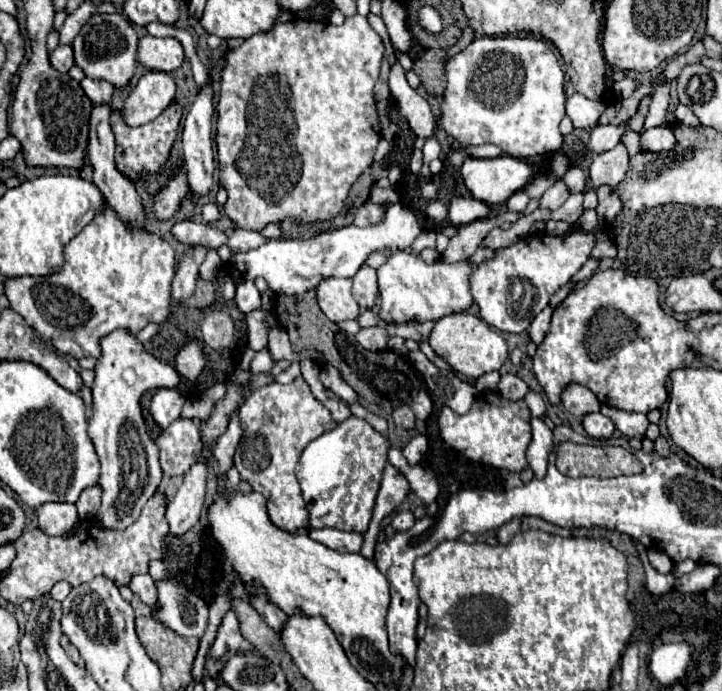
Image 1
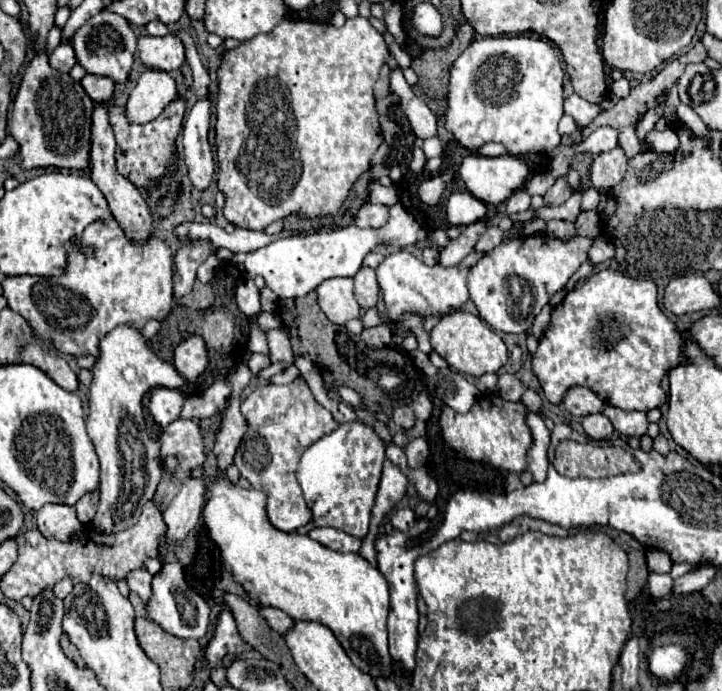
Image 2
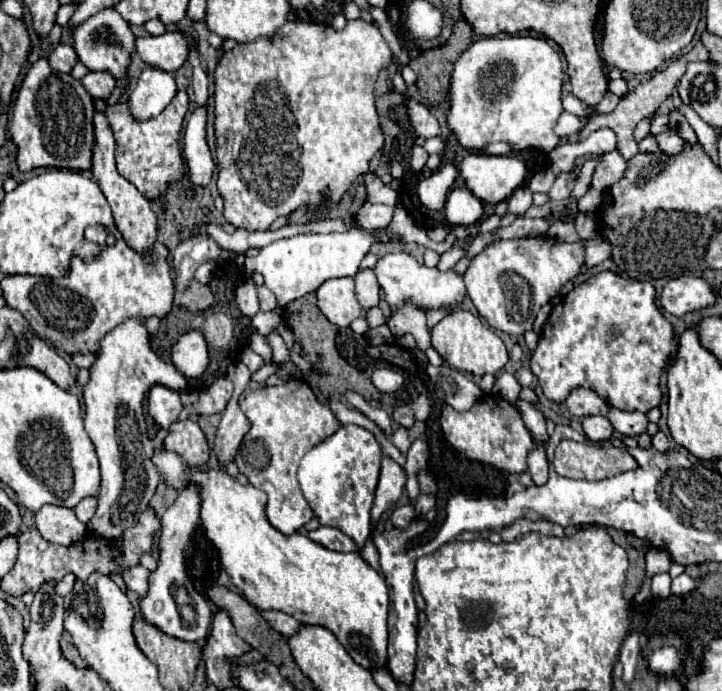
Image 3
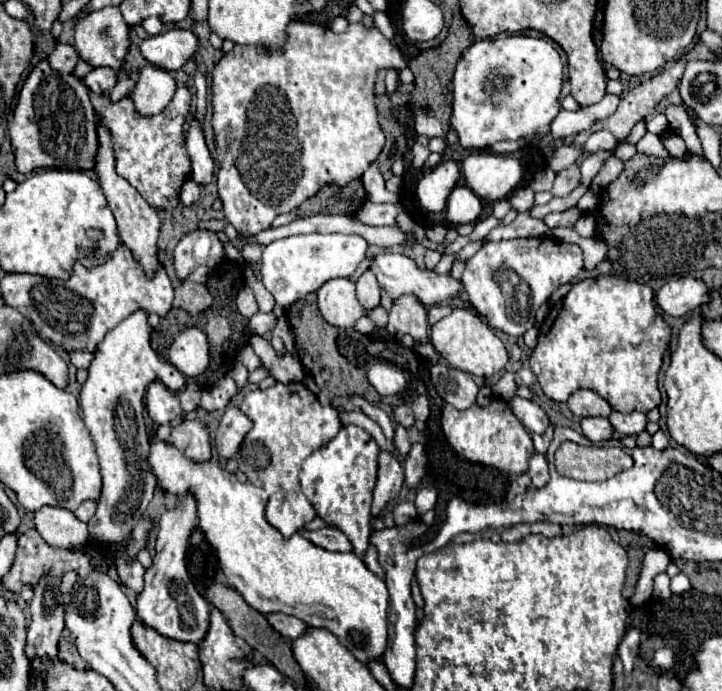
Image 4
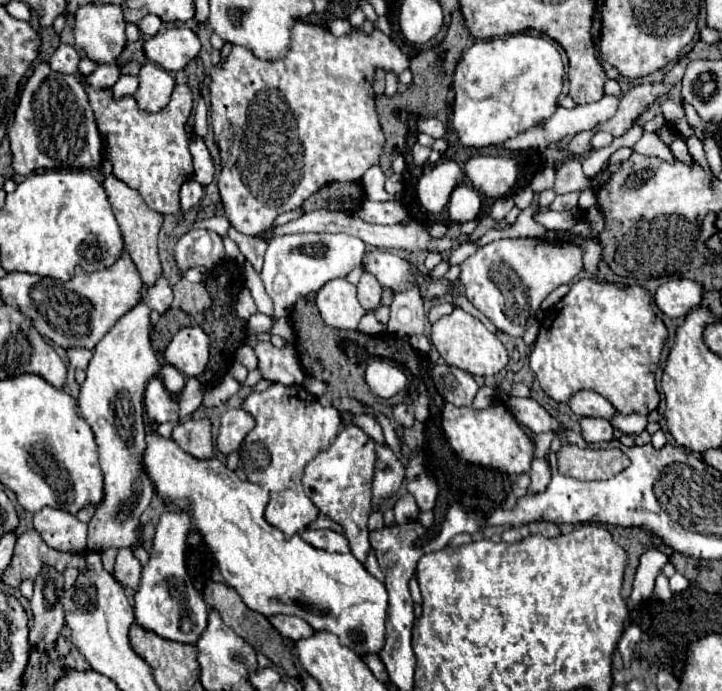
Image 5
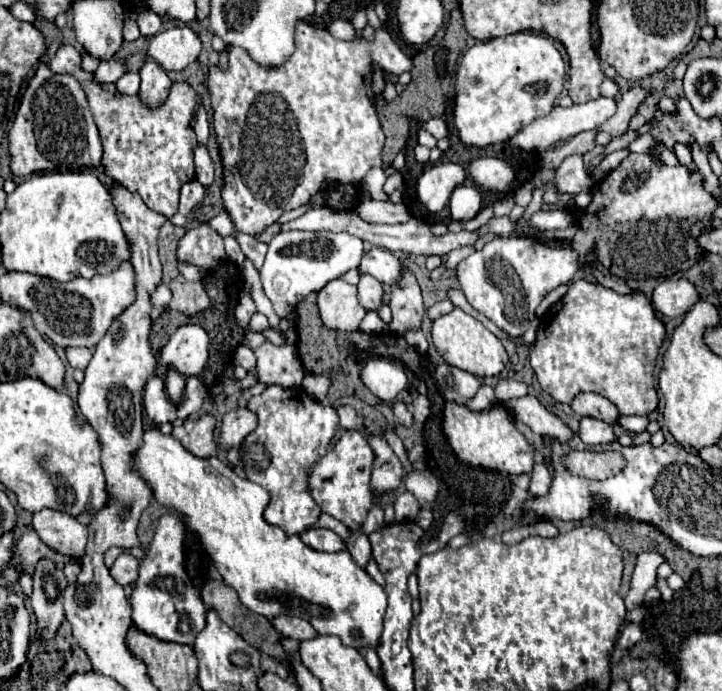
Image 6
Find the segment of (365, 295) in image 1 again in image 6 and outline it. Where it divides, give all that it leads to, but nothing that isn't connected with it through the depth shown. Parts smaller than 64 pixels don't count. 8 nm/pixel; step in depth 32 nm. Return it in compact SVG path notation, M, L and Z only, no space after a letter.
M362 274L358 282L358 300L366 310L378 310L382 304L382 284L374 276Z

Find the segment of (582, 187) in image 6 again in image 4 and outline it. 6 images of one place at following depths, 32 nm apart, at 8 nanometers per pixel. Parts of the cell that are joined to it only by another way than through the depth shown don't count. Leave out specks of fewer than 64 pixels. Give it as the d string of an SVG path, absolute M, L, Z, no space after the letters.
M572 164L564 170L560 170L556 174L556 182L554 182L554 188L552 188L552 194L554 196L566 196L570 194L582 180L582 174L580 174L580 166L578 164Z

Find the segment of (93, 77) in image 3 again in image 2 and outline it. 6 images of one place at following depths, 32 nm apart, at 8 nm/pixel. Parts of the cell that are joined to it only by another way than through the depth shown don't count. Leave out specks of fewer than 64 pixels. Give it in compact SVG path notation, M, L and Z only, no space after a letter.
M86 74L82 78L82 86L94 102L108 102L114 94L114 82L110 78L100 78L94 74Z

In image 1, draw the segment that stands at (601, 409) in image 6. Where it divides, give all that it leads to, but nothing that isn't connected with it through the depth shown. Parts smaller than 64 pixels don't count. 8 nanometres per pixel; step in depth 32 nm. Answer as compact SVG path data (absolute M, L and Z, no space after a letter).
M570 384L562 394L564 408L574 416L586 416L590 412L600 412L600 400L586 386Z

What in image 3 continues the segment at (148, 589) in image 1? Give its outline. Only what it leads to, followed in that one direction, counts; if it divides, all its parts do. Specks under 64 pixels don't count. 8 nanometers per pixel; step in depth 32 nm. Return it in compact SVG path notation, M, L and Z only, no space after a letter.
M140 564L122 570L122 580L126 582L128 590L134 590L134 592L140 594L140 596L144 596L146 588L148 588L146 578L148 578L148 570L146 570L144 566L140 566Z

